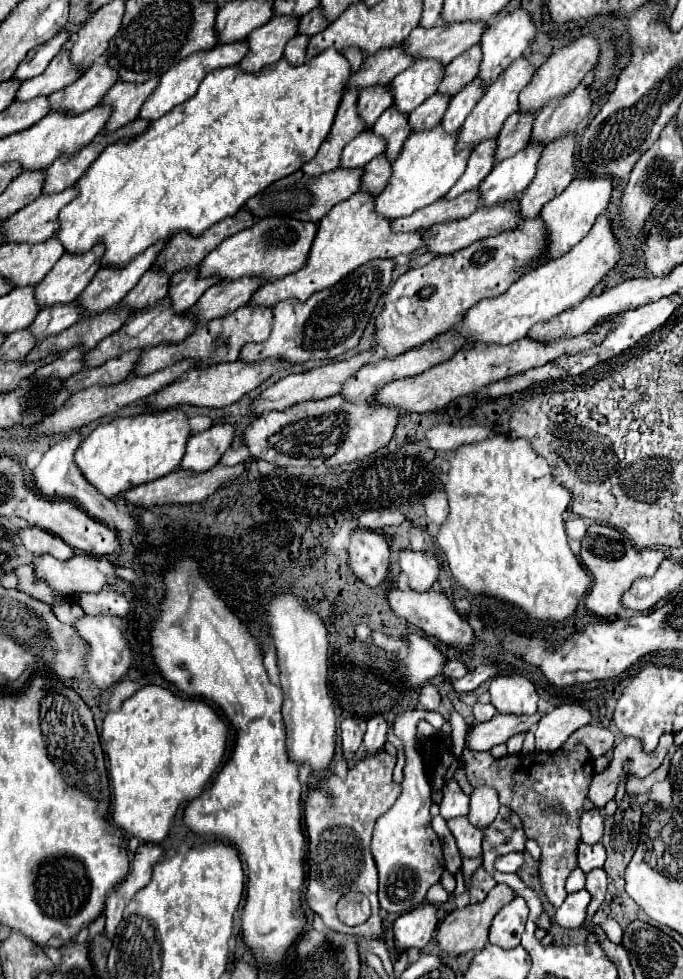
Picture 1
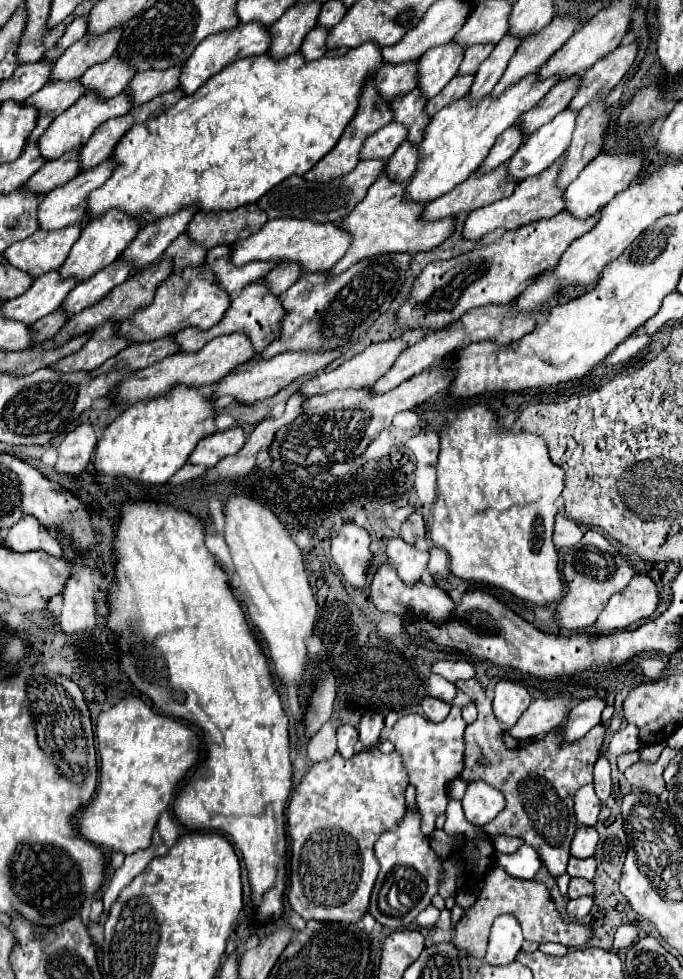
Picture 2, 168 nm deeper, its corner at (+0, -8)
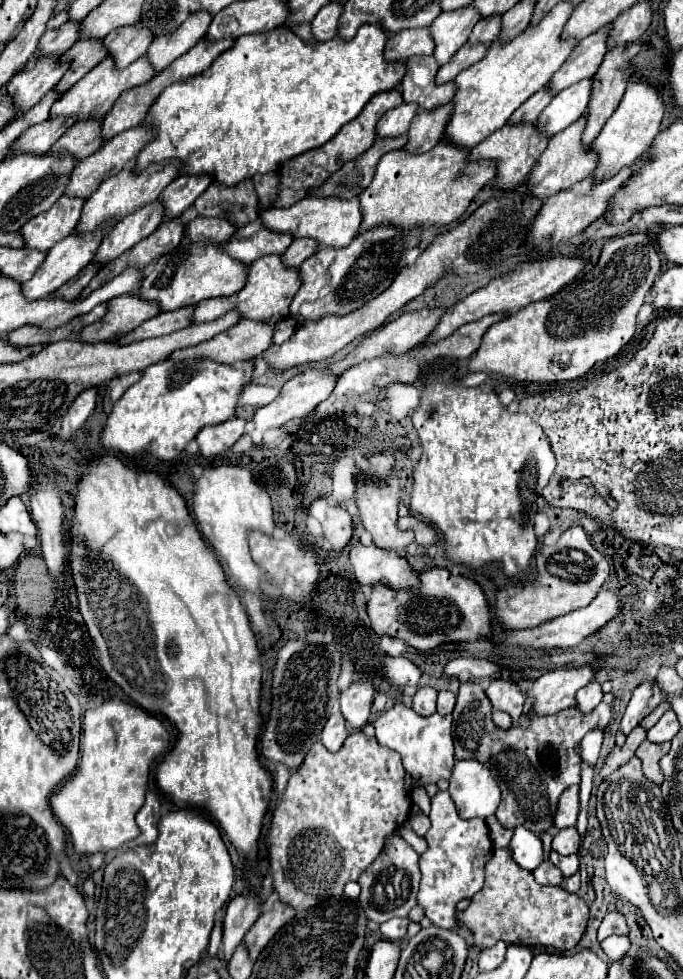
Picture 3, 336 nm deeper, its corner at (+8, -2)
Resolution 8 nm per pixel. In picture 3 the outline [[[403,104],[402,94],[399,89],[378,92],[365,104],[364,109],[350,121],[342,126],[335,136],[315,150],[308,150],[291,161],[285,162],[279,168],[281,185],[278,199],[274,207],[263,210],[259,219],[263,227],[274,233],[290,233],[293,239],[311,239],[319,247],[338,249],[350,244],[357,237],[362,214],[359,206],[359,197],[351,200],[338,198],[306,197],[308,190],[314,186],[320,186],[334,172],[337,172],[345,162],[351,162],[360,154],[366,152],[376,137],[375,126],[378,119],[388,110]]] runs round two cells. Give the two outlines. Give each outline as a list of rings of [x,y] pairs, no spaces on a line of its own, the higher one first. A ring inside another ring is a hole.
[[[399,89],[378,92],[368,100],[360,114],[350,123],[342,126],[338,133],[324,146],[320,146],[315,150],[308,150],[308,152],[300,154],[300,156],[292,158],[291,161],[285,162],[285,165],[279,168],[281,185],[274,207],[288,208],[297,203],[298,200],[304,199],[308,190],[314,186],[320,186],[331,174],[337,172],[345,162],[351,162],[354,158],[358,158],[360,154],[366,152],[377,139],[375,126],[378,123],[378,119],[388,110],[400,106],[400,104],[403,104],[403,99]]]
[[[304,197],[288,208],[272,207],[260,213],[263,227],[274,233],[290,233],[293,239],[311,239],[319,247],[338,249],[350,244],[357,237],[362,214],[359,197],[351,200],[338,198]]]

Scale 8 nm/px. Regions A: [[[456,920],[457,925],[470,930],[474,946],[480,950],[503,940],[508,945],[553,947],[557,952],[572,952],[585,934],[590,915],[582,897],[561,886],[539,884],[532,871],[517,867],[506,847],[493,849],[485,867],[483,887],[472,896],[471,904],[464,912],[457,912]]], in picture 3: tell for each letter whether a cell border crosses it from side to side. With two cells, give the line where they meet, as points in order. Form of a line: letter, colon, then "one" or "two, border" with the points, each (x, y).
A: one

